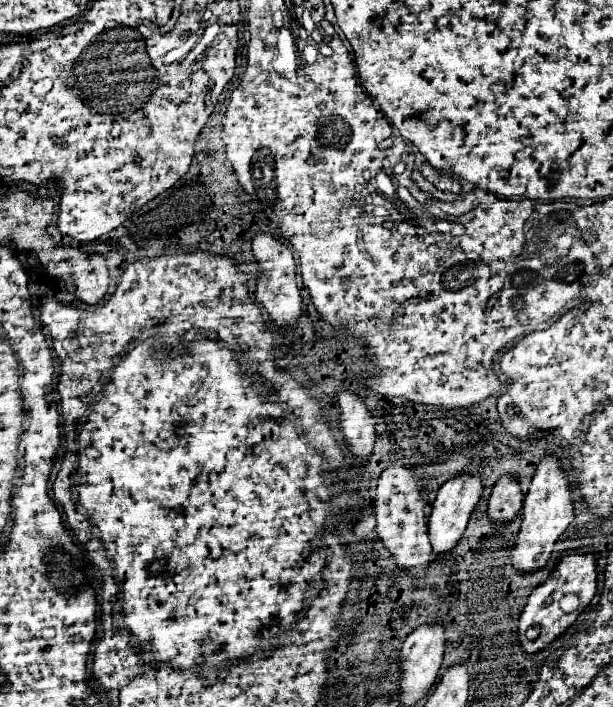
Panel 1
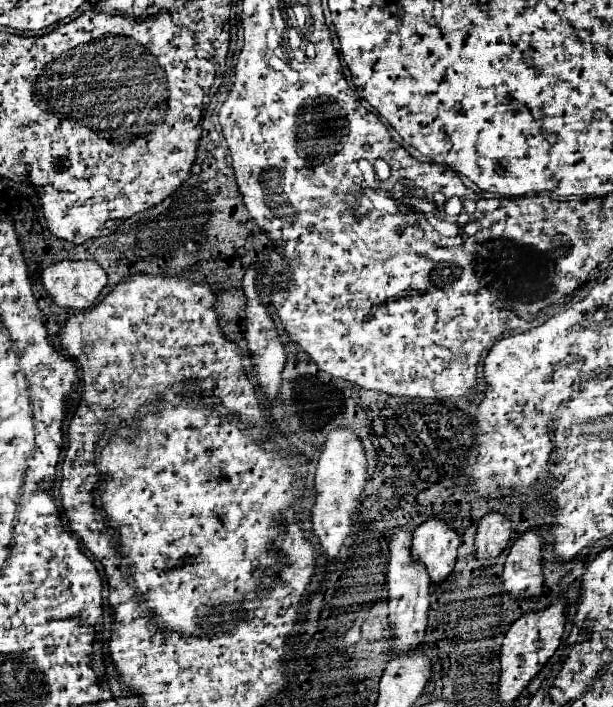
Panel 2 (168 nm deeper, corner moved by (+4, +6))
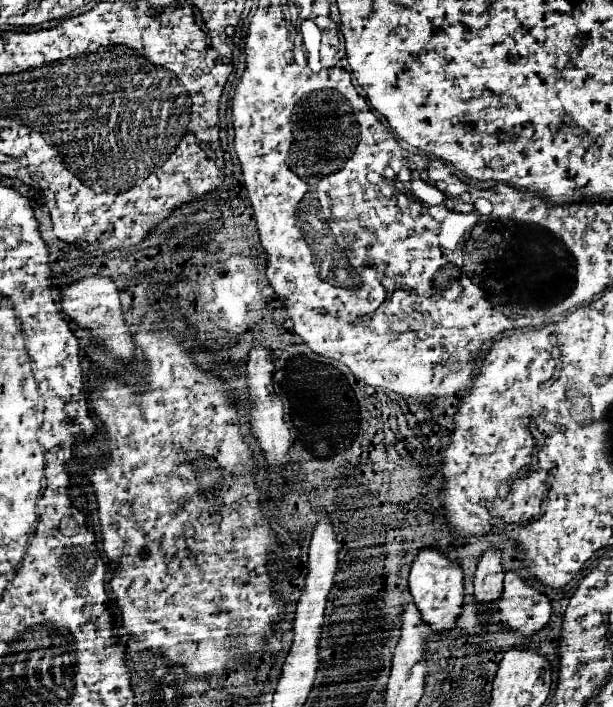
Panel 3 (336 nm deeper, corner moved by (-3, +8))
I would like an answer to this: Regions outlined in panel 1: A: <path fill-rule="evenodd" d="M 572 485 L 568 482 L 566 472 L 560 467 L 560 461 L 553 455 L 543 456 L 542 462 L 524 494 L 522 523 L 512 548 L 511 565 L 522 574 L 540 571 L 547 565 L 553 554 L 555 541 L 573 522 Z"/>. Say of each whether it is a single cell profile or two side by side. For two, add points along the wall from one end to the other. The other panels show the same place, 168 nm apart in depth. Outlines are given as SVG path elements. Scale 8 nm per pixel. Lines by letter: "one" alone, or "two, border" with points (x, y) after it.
A: one

